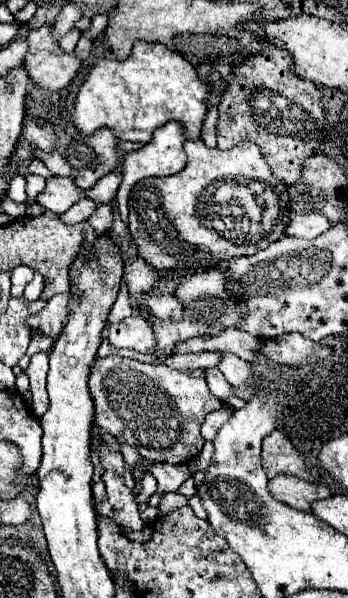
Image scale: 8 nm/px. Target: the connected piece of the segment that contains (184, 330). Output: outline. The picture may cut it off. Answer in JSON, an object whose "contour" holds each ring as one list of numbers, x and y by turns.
{"contour":[[208,271,208,273,202,273,202,275,192,275,192,277,184,277,180,279,180,289,176,291,176,295,184,301,184,317,180,321,160,321,156,319,154,315,144,315,150,323,152,323,152,329,156,333,156,339,158,339,158,357,170,357,170,351,176,343,180,341,186,341,190,337,196,337,196,335,218,335,222,329,226,327,234,327,236,321,240,319,240,313,244,311,244,305,240,301,234,301,224,289,226,289,226,283,222,279,222,271]]}

